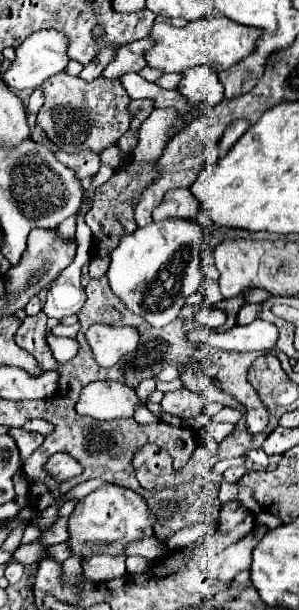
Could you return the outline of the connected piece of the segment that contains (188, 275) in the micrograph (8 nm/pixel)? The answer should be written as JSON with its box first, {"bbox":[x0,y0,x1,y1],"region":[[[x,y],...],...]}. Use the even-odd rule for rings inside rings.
{"bbox":[108,219,204,327],"region":[[[194,219],[152,221],[150,225],[124,235],[112,251],[112,263],[108,267],[112,291],[130,311],[142,315],[152,327],[168,325],[180,315],[186,297],[196,293],[204,279],[200,267],[202,239],[202,225]]]}

